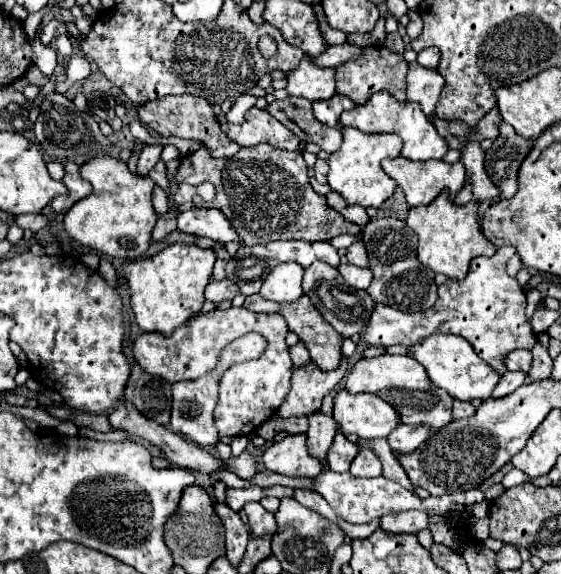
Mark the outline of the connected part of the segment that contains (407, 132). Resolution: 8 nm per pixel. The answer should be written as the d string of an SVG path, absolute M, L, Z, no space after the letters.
M388 92L374 94L366 104L356 106L354 110L342 112L340 126L352 126L362 132L392 132L398 134L404 142L402 156L410 160L440 160L448 152L446 140L436 132L434 124L428 120L428 116L420 110L420 104L414 102L398 102Z

